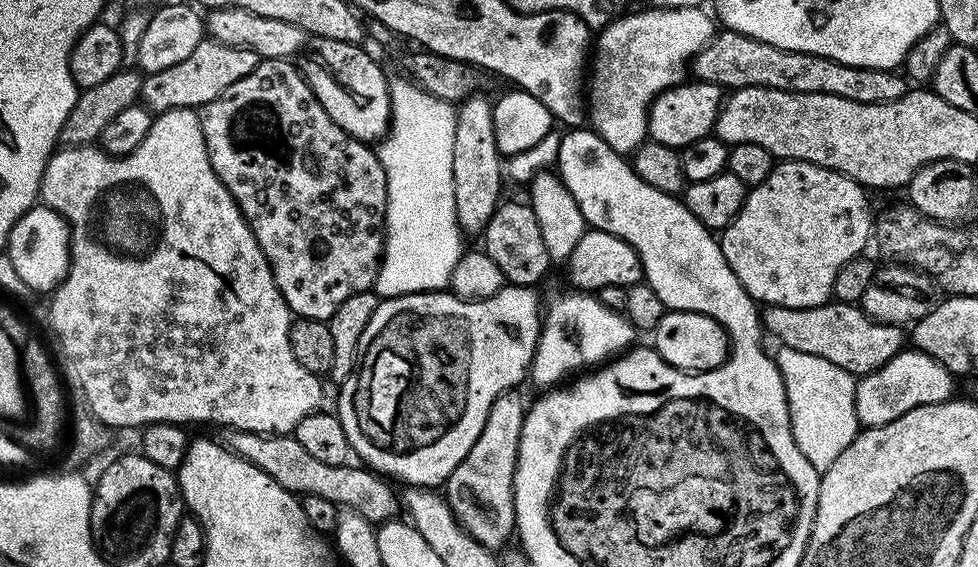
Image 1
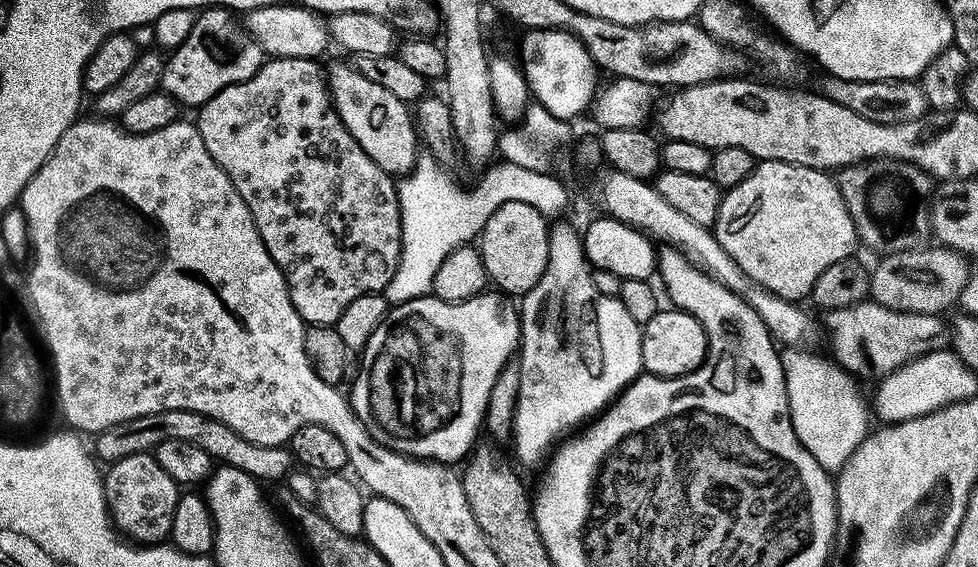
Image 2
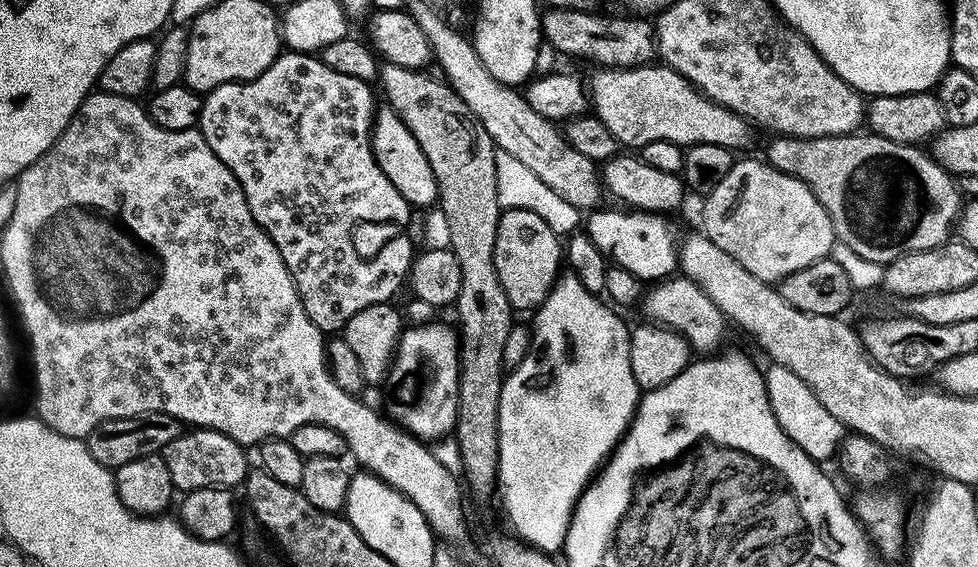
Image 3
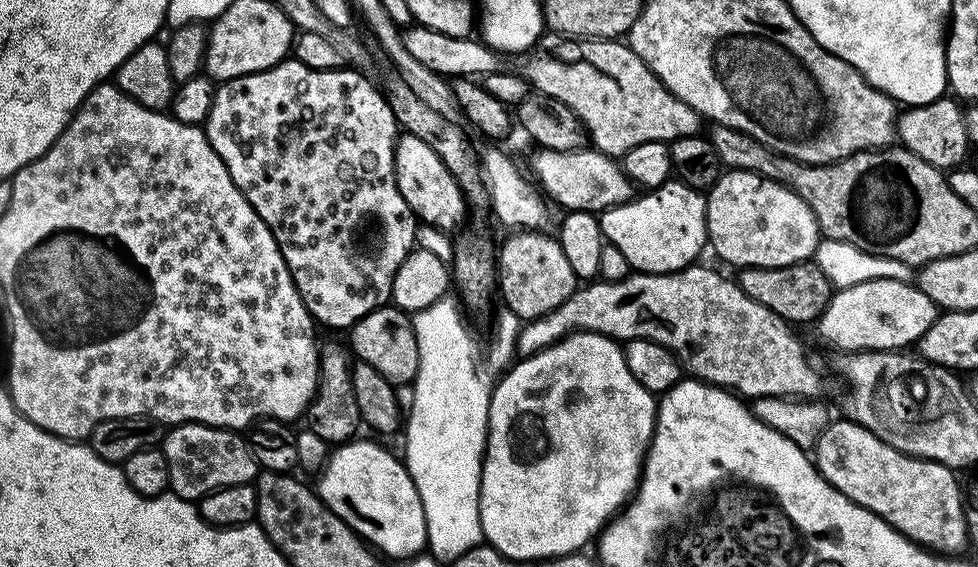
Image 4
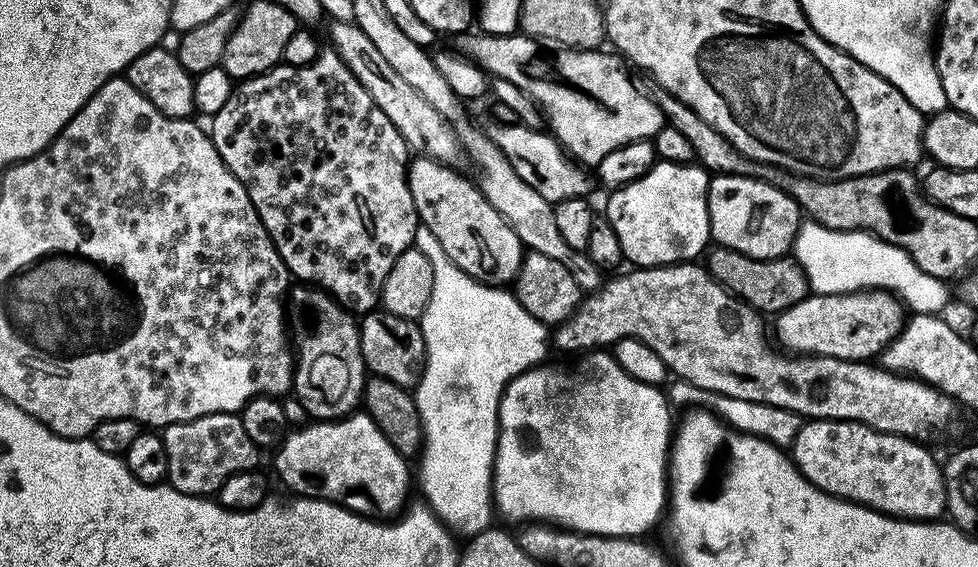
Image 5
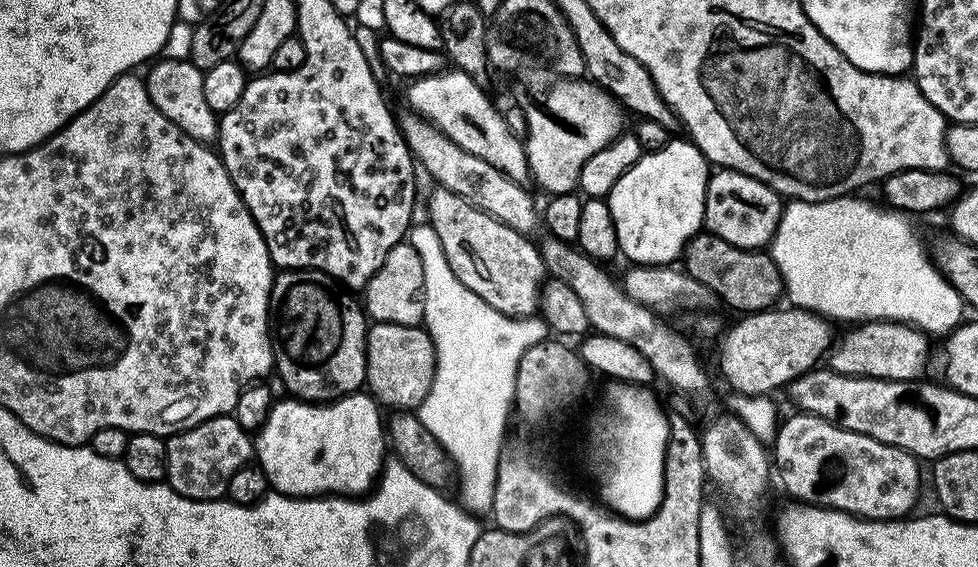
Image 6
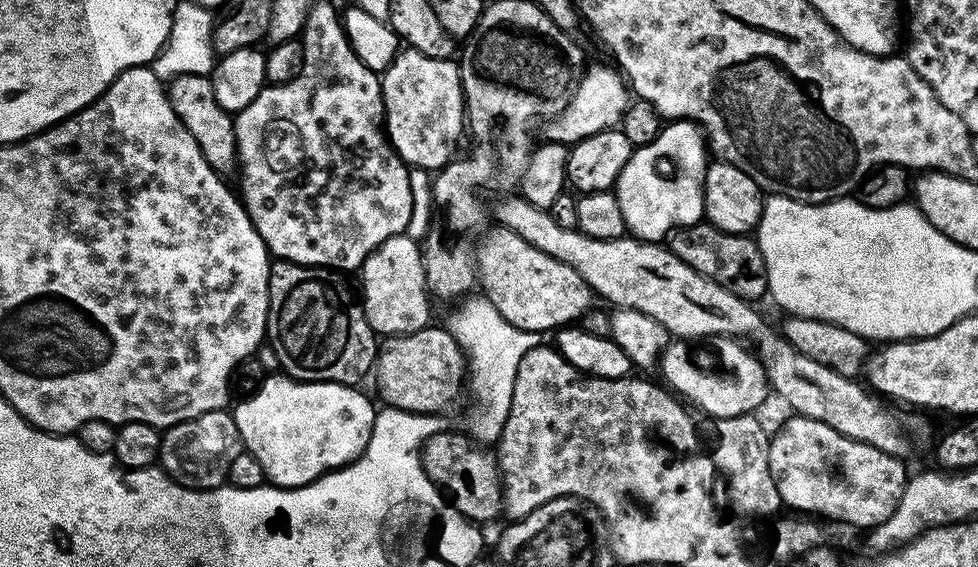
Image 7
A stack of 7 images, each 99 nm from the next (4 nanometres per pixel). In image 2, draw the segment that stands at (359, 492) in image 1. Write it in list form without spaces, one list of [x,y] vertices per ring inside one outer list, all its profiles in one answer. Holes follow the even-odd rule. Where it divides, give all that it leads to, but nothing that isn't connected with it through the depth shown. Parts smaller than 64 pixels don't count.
[[[158,410],[158,414],[142,414],[142,418],[130,418],[130,422],[118,422],[118,426],[95,433],[94,440],[95,455],[105,462],[121,460],[130,454],[155,453],[156,447],[162,442],[191,442],[193,446],[206,450],[206,454],[210,454],[221,465],[242,470],[257,482],[283,481],[294,464],[294,457],[287,447],[251,444],[242,438],[242,434],[230,430],[230,426],[194,410]]]

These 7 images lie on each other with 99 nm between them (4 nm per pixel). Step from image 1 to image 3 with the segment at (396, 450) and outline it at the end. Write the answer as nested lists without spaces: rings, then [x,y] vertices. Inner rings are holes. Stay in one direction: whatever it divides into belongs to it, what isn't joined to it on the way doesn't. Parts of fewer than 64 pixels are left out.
[[[417,323],[415,326],[405,327],[396,341],[390,369],[392,400],[396,403],[395,423],[405,432],[410,432],[425,442],[436,442],[447,437],[456,427],[456,415],[460,410],[462,341],[453,325],[451,328],[448,324],[436,323]]]

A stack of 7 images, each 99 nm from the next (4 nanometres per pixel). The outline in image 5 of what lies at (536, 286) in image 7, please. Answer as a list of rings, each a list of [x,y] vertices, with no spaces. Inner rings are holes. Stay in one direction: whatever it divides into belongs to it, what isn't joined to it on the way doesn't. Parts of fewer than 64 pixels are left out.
[[[416,158],[408,165],[408,185],[414,198],[419,223],[438,238],[442,250],[467,276],[488,278],[496,272],[500,280],[512,280],[520,268],[526,249],[518,234],[504,221],[502,214],[490,206],[479,187],[455,172],[455,167],[438,160]]]

